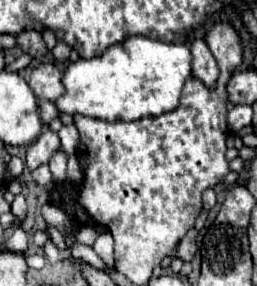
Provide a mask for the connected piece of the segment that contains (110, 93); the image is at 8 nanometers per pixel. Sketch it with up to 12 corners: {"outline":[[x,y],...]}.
{"outline":[[148,37],[68,63],[56,109],[136,121],[176,109],[190,47]]}

